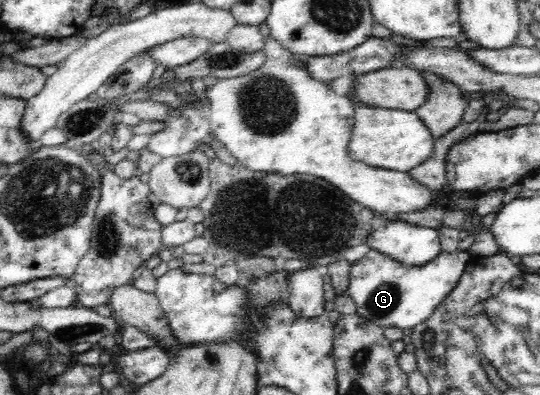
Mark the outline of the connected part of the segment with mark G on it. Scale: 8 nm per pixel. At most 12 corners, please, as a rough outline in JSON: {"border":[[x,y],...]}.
{"border":[[370,249],[352,263],[356,313],[382,327],[425,322],[459,283],[468,251],[422,267]]}

